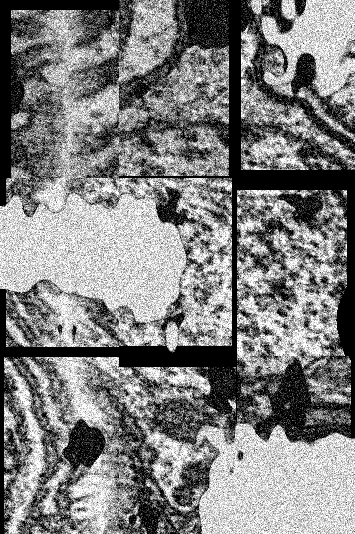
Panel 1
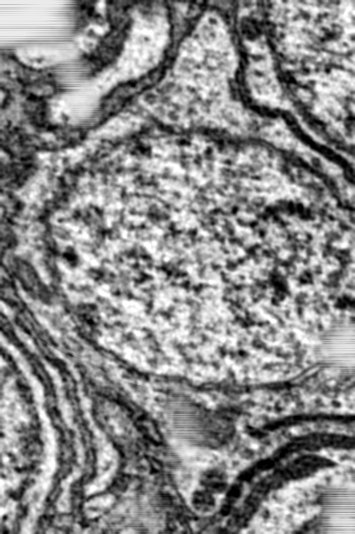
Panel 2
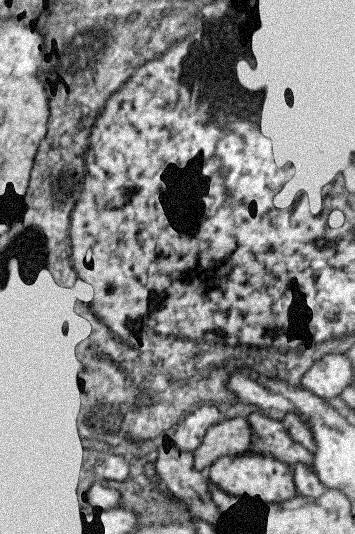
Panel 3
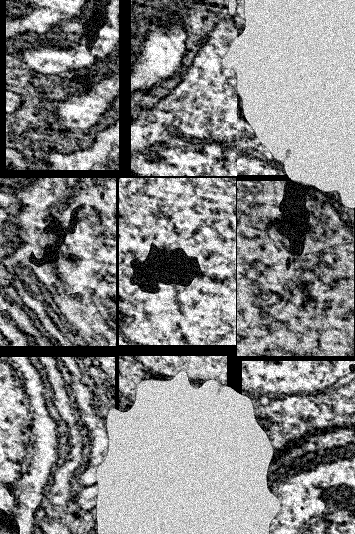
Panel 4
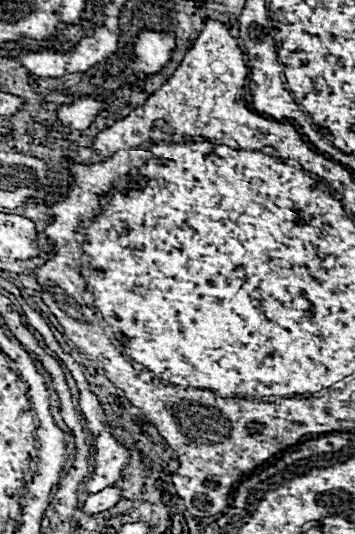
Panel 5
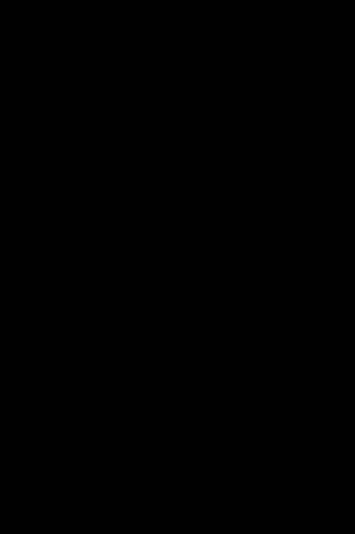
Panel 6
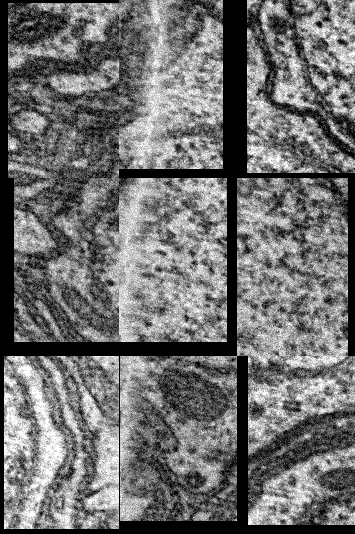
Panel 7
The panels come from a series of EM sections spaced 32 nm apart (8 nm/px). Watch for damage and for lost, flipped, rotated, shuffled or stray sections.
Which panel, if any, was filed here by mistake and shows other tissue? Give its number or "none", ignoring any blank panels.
3

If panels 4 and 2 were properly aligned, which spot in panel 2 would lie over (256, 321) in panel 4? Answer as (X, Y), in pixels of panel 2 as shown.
(229, 316)

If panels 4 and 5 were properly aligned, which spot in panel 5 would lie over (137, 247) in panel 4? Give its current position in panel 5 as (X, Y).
(162, 259)

